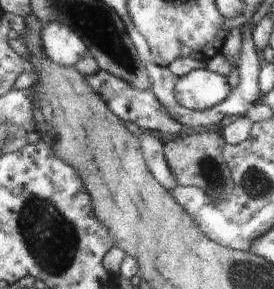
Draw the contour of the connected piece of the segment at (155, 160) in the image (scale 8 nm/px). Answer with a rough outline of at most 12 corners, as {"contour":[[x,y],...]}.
{"contour":[[141,135],[141,153],[156,181],[167,190],[178,183],[168,167],[164,145]]}

